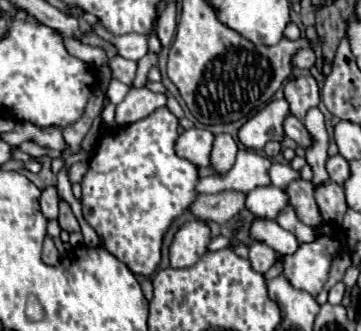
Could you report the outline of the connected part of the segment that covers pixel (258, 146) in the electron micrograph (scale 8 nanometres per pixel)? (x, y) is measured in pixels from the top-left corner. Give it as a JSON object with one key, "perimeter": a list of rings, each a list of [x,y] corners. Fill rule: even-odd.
{"perimeter":[[[278,99],[268,103],[262,111],[258,111],[252,119],[248,119],[240,131],[238,139],[246,149],[262,151],[268,141],[284,139],[284,121],[290,115],[290,103],[286,99]]]}

